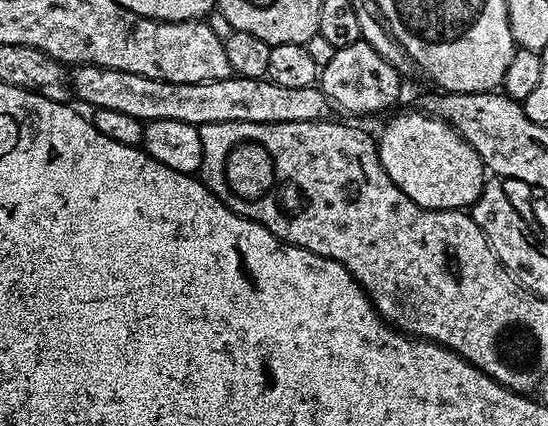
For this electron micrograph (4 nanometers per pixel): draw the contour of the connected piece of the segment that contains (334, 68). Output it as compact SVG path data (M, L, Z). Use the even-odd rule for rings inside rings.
M359 40L351 47L334 49L331 63L320 66L319 88L329 102L345 113L381 113L400 99L401 77L399 70L391 67L375 47Z

